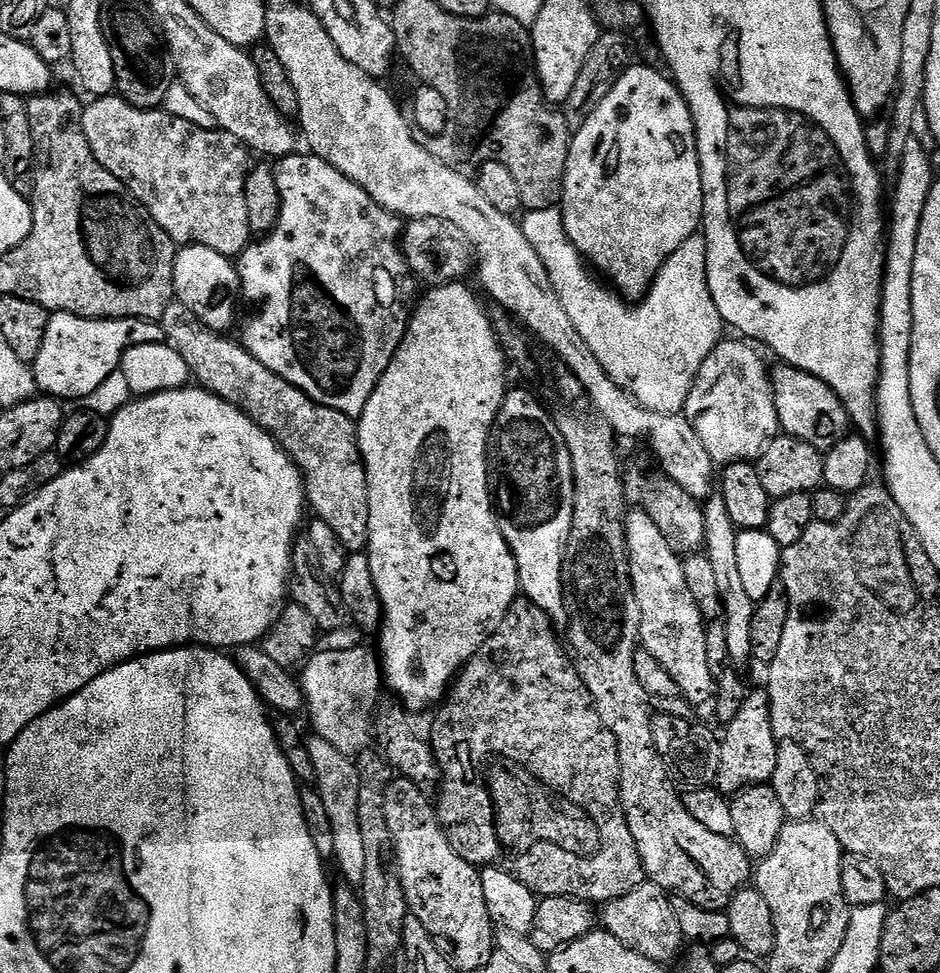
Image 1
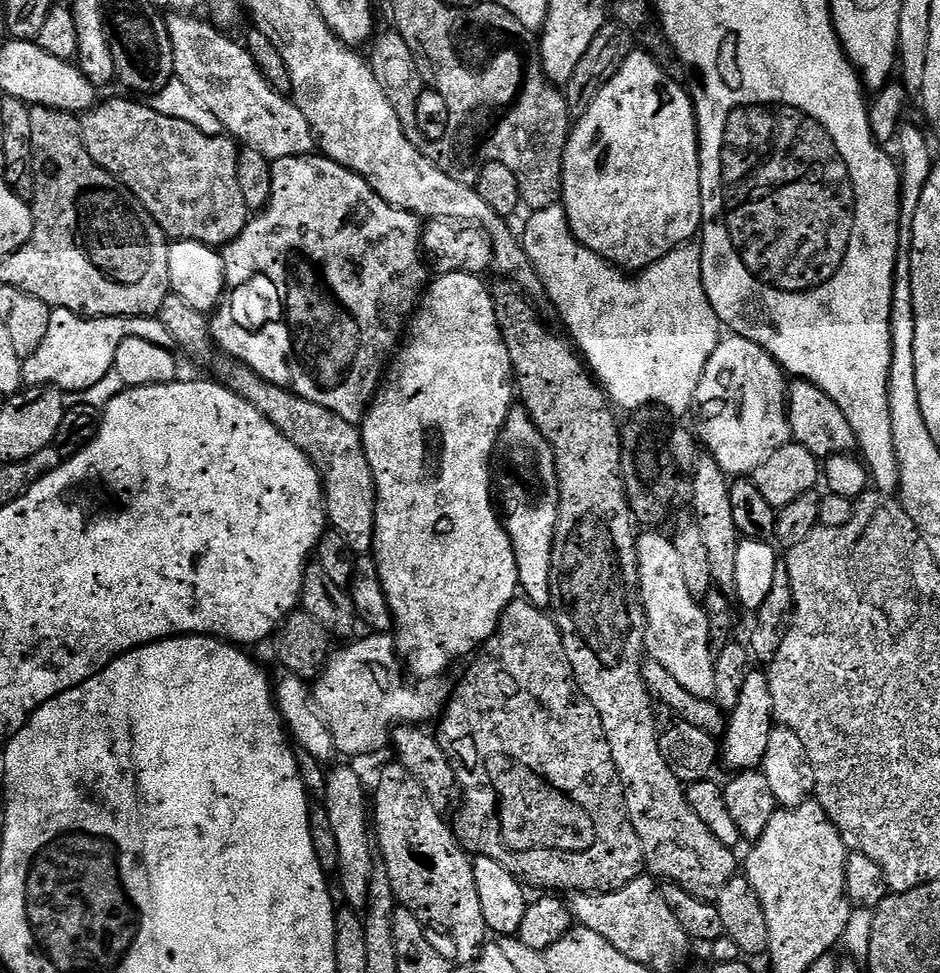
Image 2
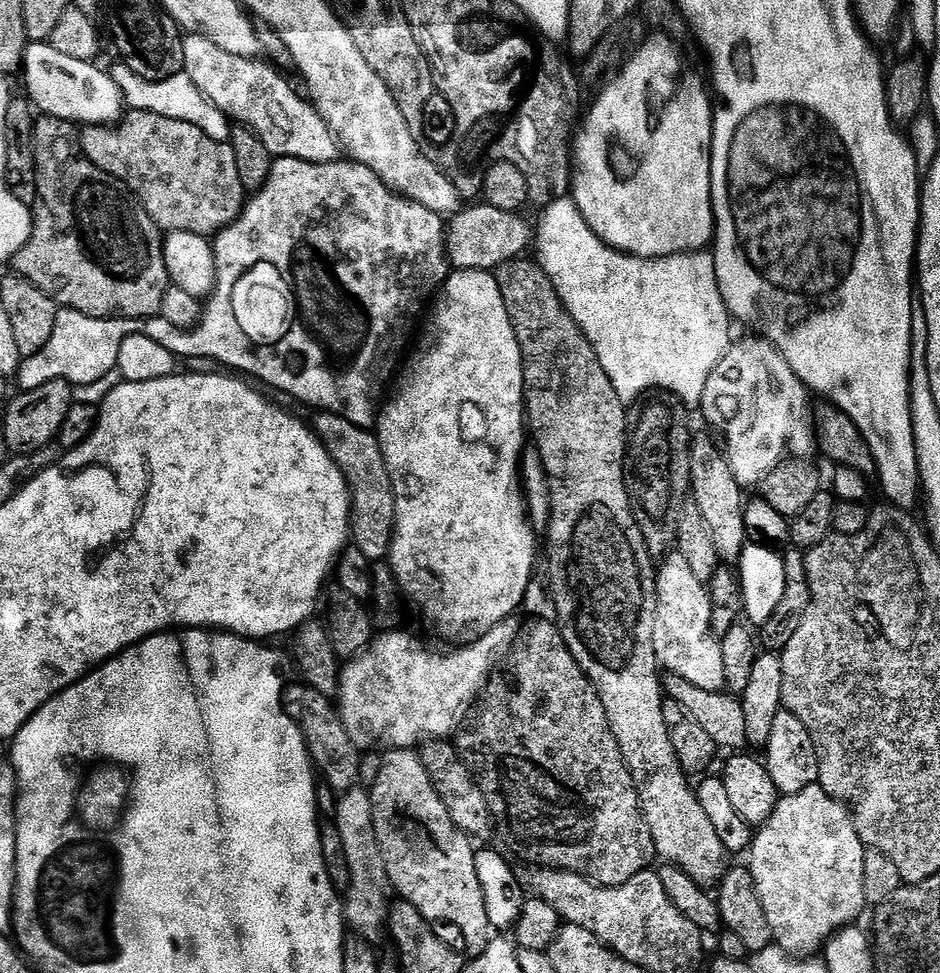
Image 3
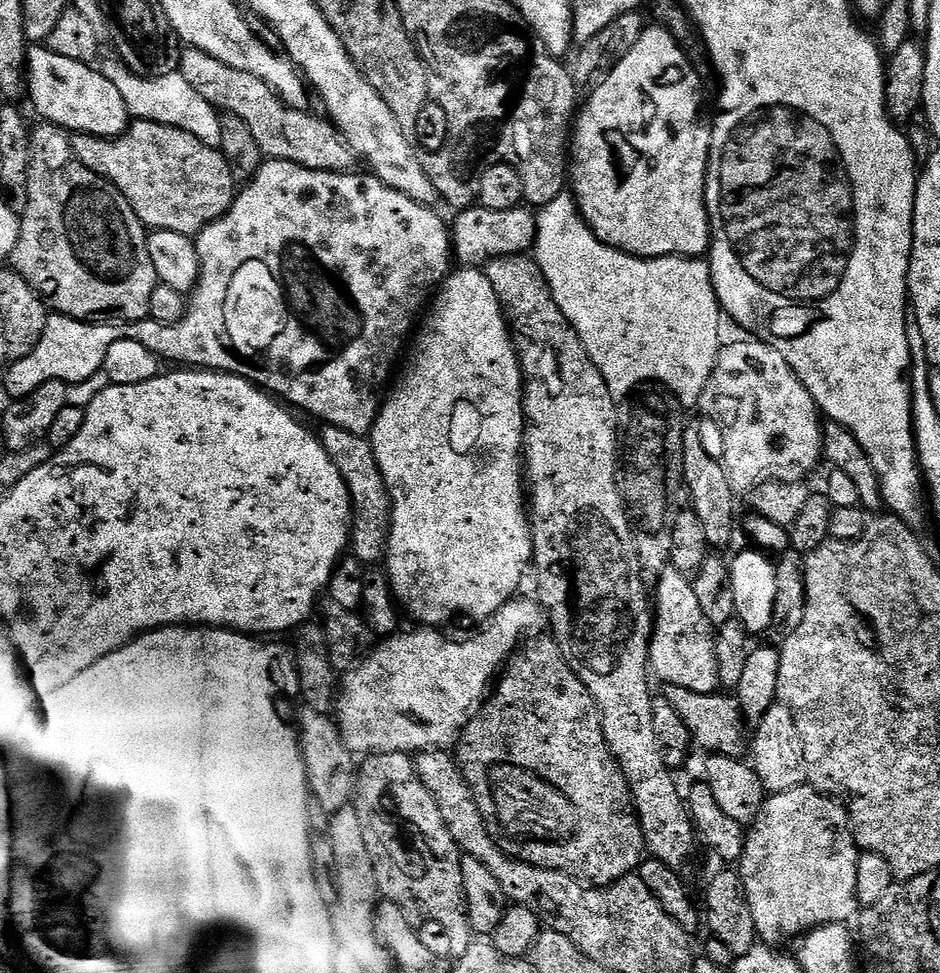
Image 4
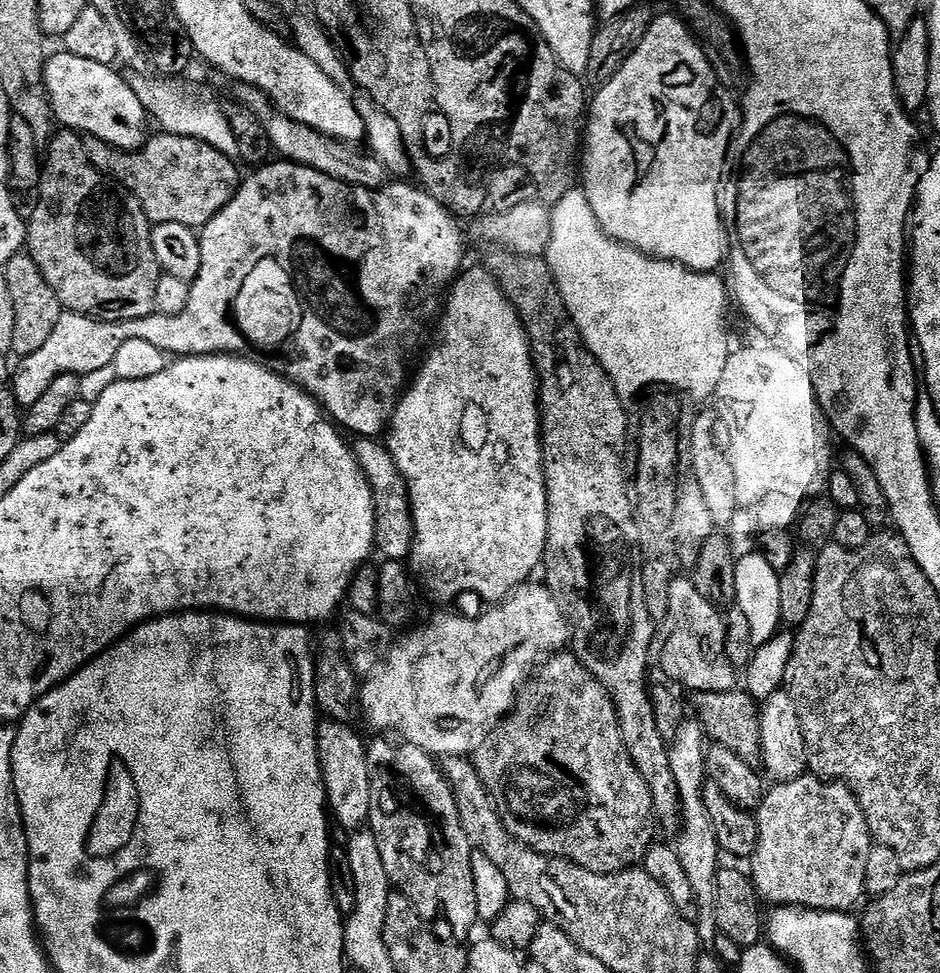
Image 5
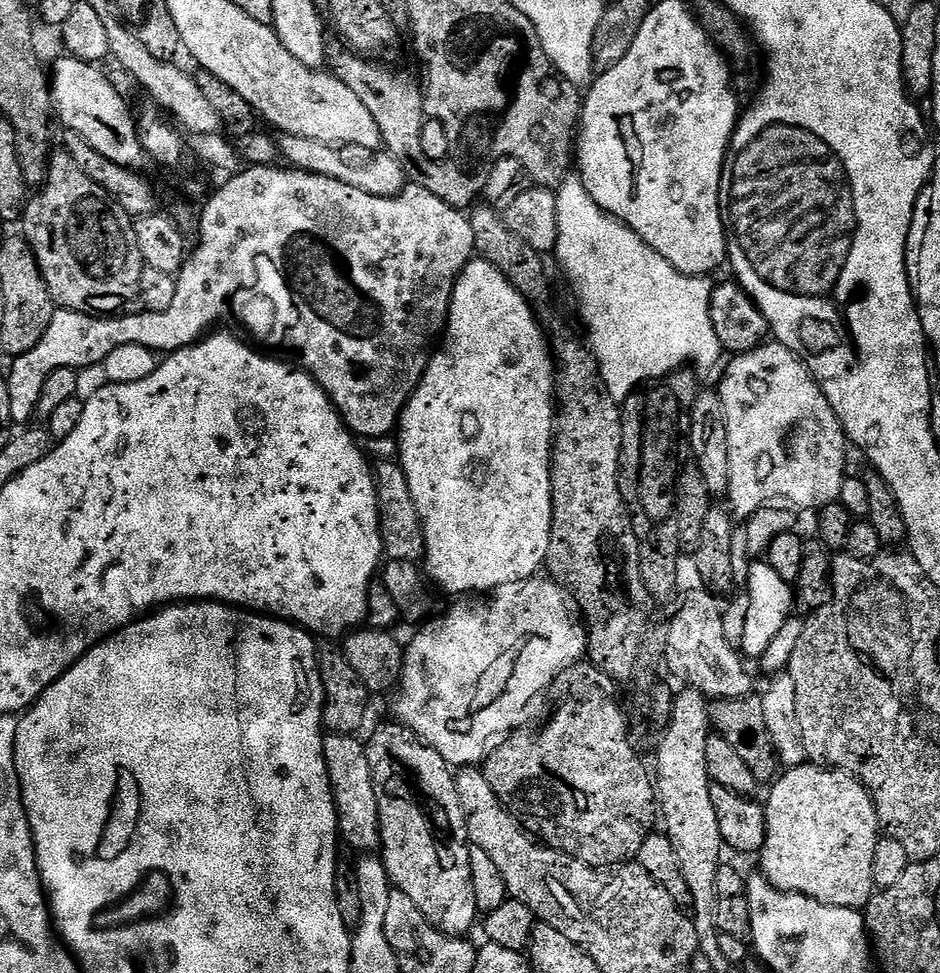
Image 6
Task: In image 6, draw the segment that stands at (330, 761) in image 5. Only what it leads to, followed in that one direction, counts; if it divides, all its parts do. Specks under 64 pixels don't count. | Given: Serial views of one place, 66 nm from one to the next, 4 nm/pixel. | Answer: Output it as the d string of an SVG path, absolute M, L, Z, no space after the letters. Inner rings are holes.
M325 735L324 737L324 757L328 767L328 777L330 786L334 794L336 803L336 826L339 835L352 848L357 848L357 853L372 854L380 846L380 815L378 814L378 798L374 794L374 782L370 774L370 758L368 749L363 743L360 744L355 735Z

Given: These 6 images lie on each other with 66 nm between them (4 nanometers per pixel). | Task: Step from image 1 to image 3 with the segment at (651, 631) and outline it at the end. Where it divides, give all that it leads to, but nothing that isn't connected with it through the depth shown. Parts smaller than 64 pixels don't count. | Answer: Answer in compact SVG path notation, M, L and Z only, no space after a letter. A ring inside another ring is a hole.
M672 554L664 560L660 573L656 576L656 596L654 592L654 611L652 614L652 645L657 665L676 675L677 681L685 680L690 686L698 686L698 690L724 692L724 671L722 670L722 650L720 640L712 635L710 626L710 598L707 587L694 578L690 566L686 566L686 558Z

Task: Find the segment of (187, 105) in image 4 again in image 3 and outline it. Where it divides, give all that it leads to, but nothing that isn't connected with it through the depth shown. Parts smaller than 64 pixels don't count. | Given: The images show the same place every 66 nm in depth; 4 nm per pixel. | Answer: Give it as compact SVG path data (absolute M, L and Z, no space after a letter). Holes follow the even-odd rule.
M116 62L116 65L110 68L110 75L114 86L118 86L125 105L131 111L162 114L162 118L178 118L178 122L186 122L202 130L202 134L214 138L214 142L227 144L231 141L233 121L229 120L226 114L222 114L218 106L211 104L202 94L202 90L198 90L198 86L190 82L188 76L181 74L165 80L143 80L138 78L134 70L130 70L123 62Z

